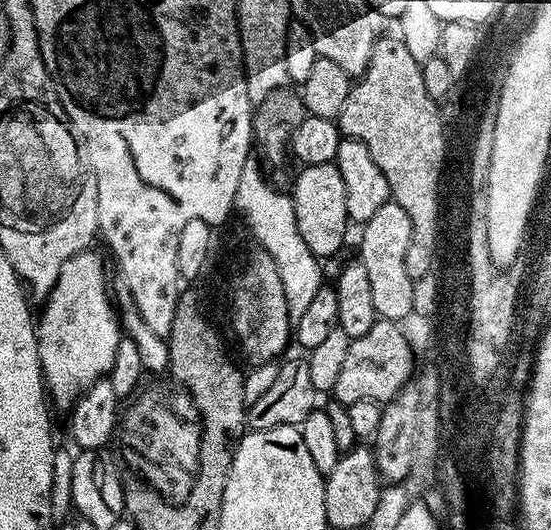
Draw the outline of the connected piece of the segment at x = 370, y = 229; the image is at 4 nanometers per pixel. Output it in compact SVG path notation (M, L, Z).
M387 201L385 207L373 215L373 219L362 222L363 238L359 241L359 253L365 272L369 274L369 288L373 290L373 307L376 314L382 320L403 323L406 317L413 314L413 291L415 282L409 279L409 271L405 271L405 251L409 251L409 239L411 238L411 224L409 215L395 201Z

